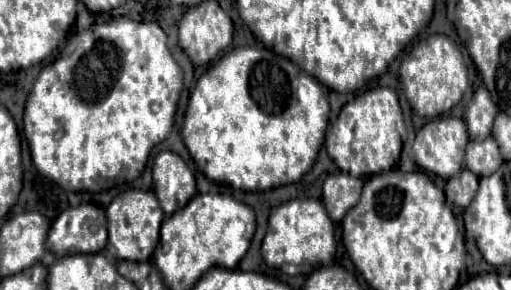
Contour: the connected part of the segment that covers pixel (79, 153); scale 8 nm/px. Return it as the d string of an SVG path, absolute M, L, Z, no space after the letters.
M122 16L113 18L111 22L101 24L101 26L93 26L87 32L75 34L69 42L71 52L63 54L63 58L67 56L71 64L67 64L67 60L59 66L59 64L49 64L43 68L43 72L39 74L29 98L27 98L27 106L25 106L25 118L23 118L23 130L25 136L29 140L29 148L31 148L31 158L35 168L51 178L53 182L57 182L61 188L65 190L77 190L77 192L103 192L109 190L115 184L121 182L131 182L135 178L139 178L143 174L143 168L149 160L149 152L153 146L157 146L159 142L163 142L171 128L173 128L173 116L177 110L177 102L179 102L179 94L183 90L183 72L179 68L179 64L173 60L169 48L167 48L167 34L161 30L161 26L153 21L134 21L128 17Z

